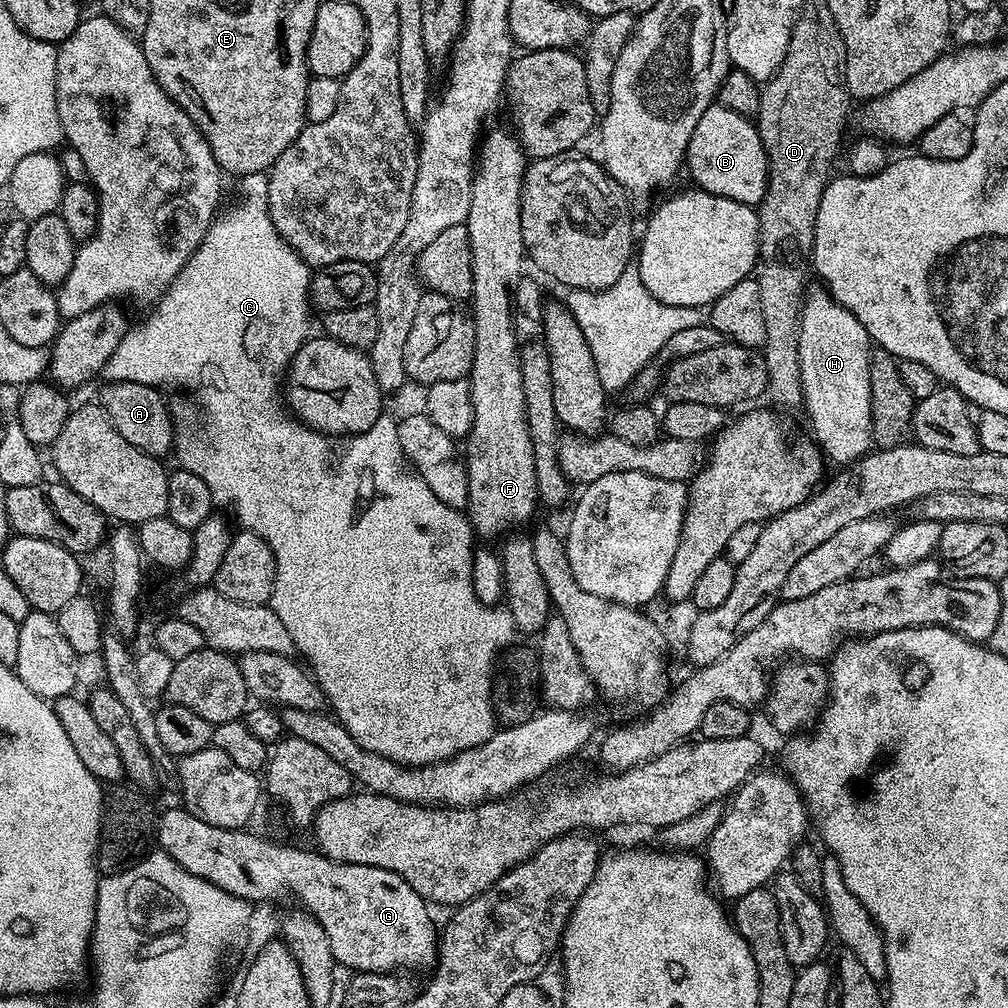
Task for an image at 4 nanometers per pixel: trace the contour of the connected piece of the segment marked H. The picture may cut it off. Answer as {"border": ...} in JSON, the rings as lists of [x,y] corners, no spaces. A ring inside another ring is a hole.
{"border":[[[823,287],[803,297],[800,325],[796,329],[800,382],[804,391],[803,411],[808,411],[815,443],[821,453],[836,466],[847,466],[873,447],[872,399],[868,331],[850,310],[837,303]]]}

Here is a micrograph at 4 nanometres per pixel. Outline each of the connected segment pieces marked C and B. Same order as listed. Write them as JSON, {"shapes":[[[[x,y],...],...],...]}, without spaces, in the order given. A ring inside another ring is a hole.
{"shapes":[[[[255,172],[249,176],[239,177],[240,201],[229,210],[228,213],[217,215],[204,241],[198,246],[198,250],[186,262],[184,269],[174,278],[174,282],[168,287],[167,292],[156,301],[154,310],[148,316],[145,324],[129,327],[128,332],[118,342],[118,350],[110,354],[106,362],[102,376],[105,381],[111,382],[142,382],[153,386],[165,386],[164,384],[185,384],[188,388],[194,388],[198,396],[200,408],[204,414],[204,421],[193,424],[188,420],[184,428],[177,427],[173,433],[173,457],[176,456],[177,467],[190,470],[198,478],[202,478],[206,486],[210,486],[211,498],[217,506],[232,504],[240,526],[245,531],[259,531],[260,523],[264,516],[272,512],[272,504],[264,496],[252,497],[256,492],[256,476],[276,476],[276,504],[274,508],[274,521],[268,520],[262,527],[262,535],[272,547],[272,553],[276,555],[276,581],[272,591],[270,606],[278,618],[282,618],[282,626],[286,626],[286,634],[290,634],[295,651],[301,652],[308,659],[307,667],[317,684],[324,691],[324,699],[330,705],[340,725],[347,730],[350,738],[358,742],[366,750],[374,754],[380,754],[393,760],[398,764],[407,764],[410,768],[421,768],[423,764],[437,764],[443,760],[449,760],[451,756],[457,756],[460,752],[470,750],[482,742],[491,738],[493,732],[497,731],[496,713],[492,706],[492,686],[494,683],[494,669],[498,664],[498,657],[513,643],[512,636],[516,632],[516,623],[509,614],[507,607],[489,606],[480,603],[475,596],[474,586],[471,582],[471,564],[474,553],[474,529],[466,519],[463,511],[456,511],[440,502],[434,496],[434,491],[423,481],[416,471],[406,463],[403,451],[399,446],[397,421],[381,414],[378,422],[370,426],[370,430],[351,437],[340,456],[336,468],[332,465],[333,441],[325,436],[323,432],[315,432],[313,428],[306,427],[299,420],[290,415],[289,409],[284,405],[284,394],[282,381],[285,379],[288,366],[291,364],[294,354],[303,346],[304,341],[309,339],[308,332],[308,308],[310,309],[310,297],[308,288],[312,285],[313,273],[304,259],[298,255],[289,244],[278,234],[274,222],[268,213],[268,178],[263,172]],[[302,502],[318,502],[318,510],[310,511],[316,516],[312,524],[328,524],[326,534],[330,534],[330,548],[324,548],[322,558],[315,559],[315,566],[294,566],[286,570],[286,508]]],[[[713,102],[710,107],[698,118],[698,126],[694,126],[694,134],[690,134],[688,154],[686,157],[686,172],[692,175],[691,183],[722,198],[730,198],[734,202],[759,205],[760,199],[766,194],[768,185],[768,159],[766,150],[762,146],[762,138],[758,134],[755,123],[734,110],[726,110],[719,102]]]]}

